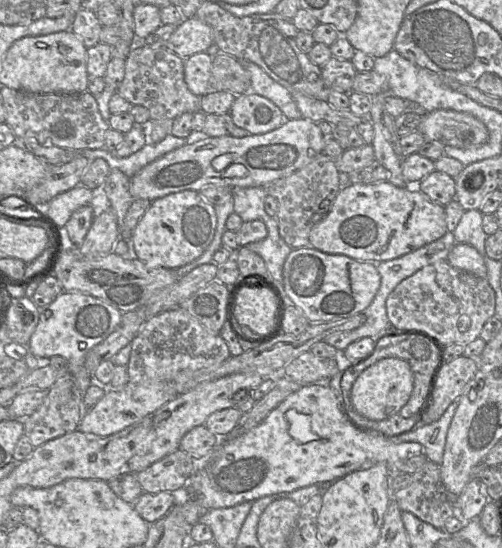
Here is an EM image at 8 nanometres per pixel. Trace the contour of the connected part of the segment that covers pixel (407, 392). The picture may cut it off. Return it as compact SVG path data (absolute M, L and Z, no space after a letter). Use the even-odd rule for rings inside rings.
M400 358L381 359L366 368L355 380L350 400L355 410L373 421L385 420L399 413L413 391L413 372L409 364Z

